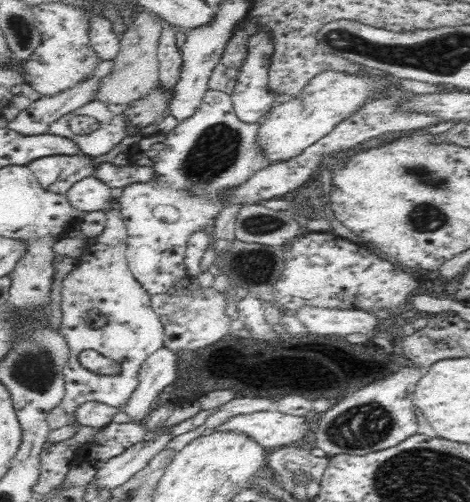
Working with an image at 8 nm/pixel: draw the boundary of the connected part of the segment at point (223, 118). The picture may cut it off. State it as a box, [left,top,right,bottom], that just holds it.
[118,89,268,297]

